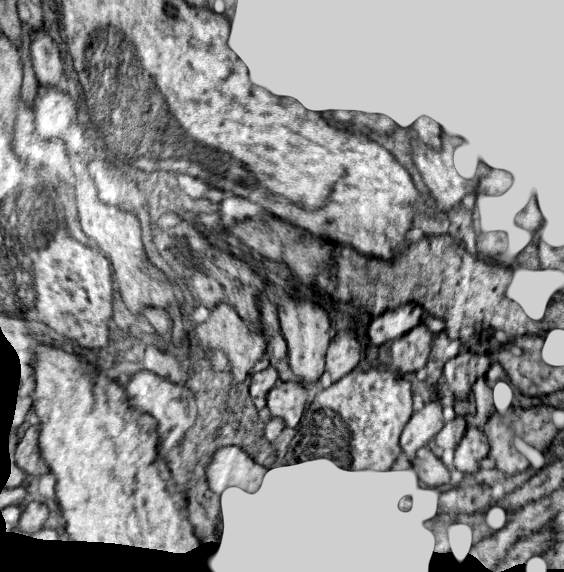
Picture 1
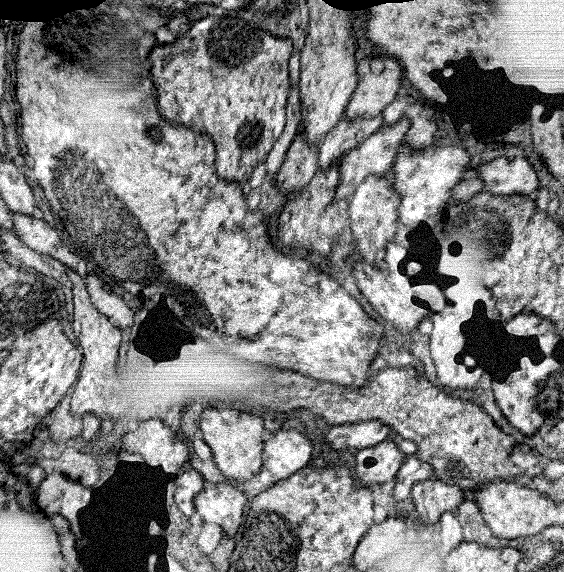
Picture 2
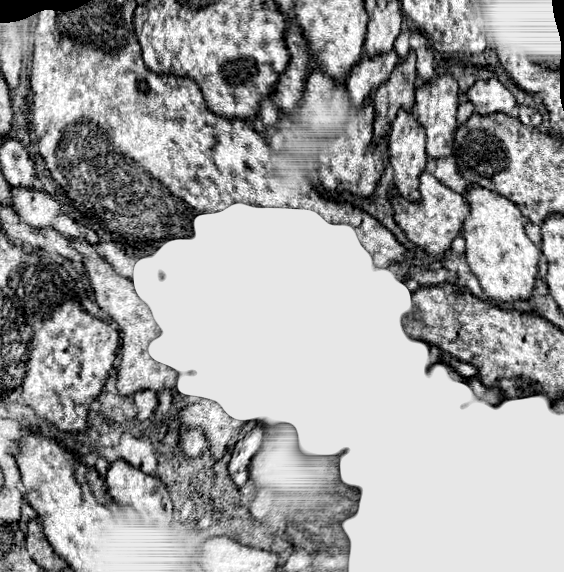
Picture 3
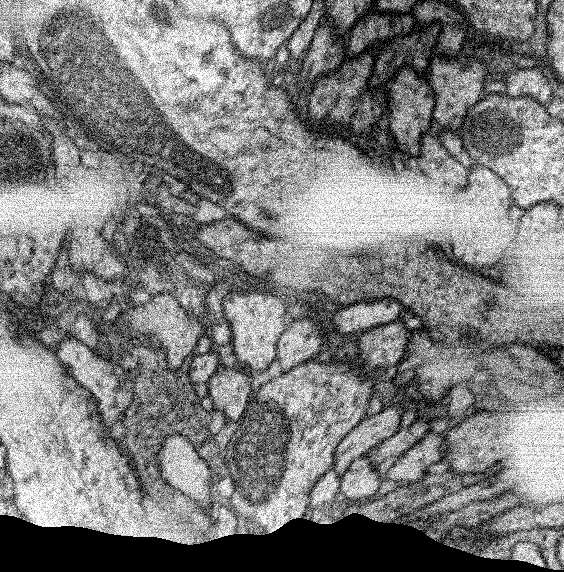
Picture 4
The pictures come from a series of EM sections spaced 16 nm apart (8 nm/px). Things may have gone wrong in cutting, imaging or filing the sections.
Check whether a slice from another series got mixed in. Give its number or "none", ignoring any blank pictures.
none

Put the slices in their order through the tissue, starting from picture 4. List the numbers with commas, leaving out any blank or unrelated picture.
4, 1, 3, 2

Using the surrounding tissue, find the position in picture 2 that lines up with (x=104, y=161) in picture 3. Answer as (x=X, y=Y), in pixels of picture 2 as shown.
(x=100, y=200)

